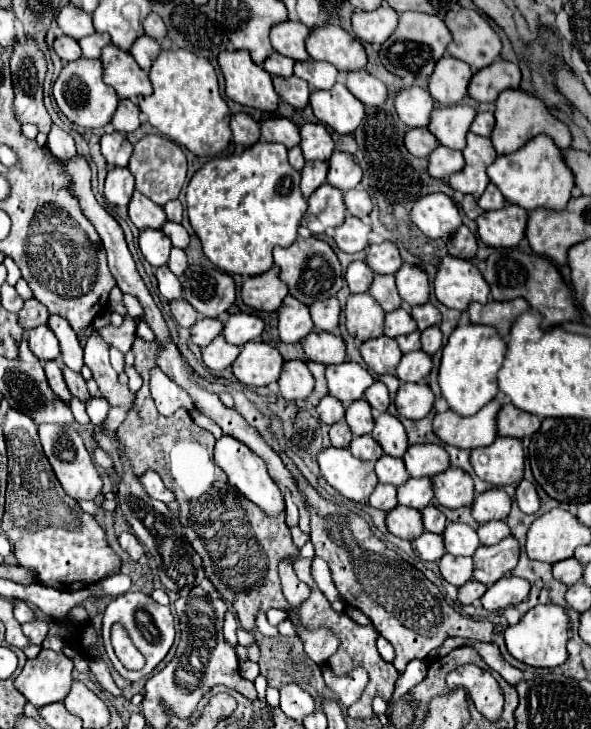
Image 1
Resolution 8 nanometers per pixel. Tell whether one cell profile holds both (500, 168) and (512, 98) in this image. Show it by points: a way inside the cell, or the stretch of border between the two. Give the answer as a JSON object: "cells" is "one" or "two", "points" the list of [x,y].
{"cells":"two","points":[[498,156],[514,153],[521,149],[523,145],[526,145],[527,141],[542,134],[550,137],[553,143],[562,150]]}

